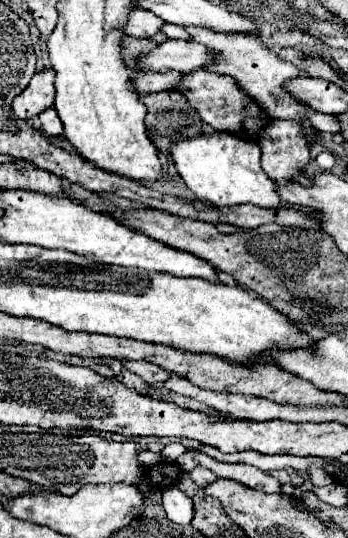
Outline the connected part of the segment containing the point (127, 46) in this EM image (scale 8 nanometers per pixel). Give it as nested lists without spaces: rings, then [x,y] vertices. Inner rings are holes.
[[[124,36],[122,40],[122,58],[126,62],[128,68],[136,68],[136,62],[142,54],[150,52],[152,48],[156,48],[158,44],[150,38],[132,38],[132,36]]]

